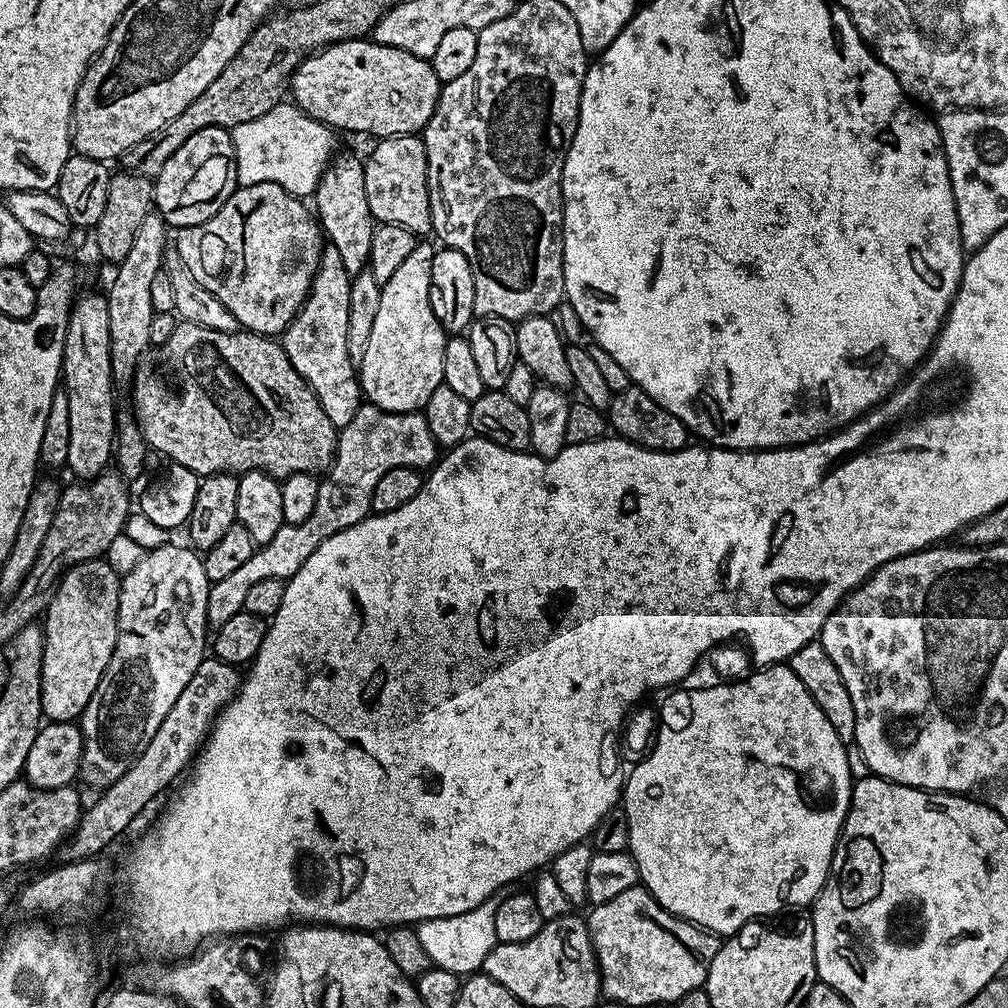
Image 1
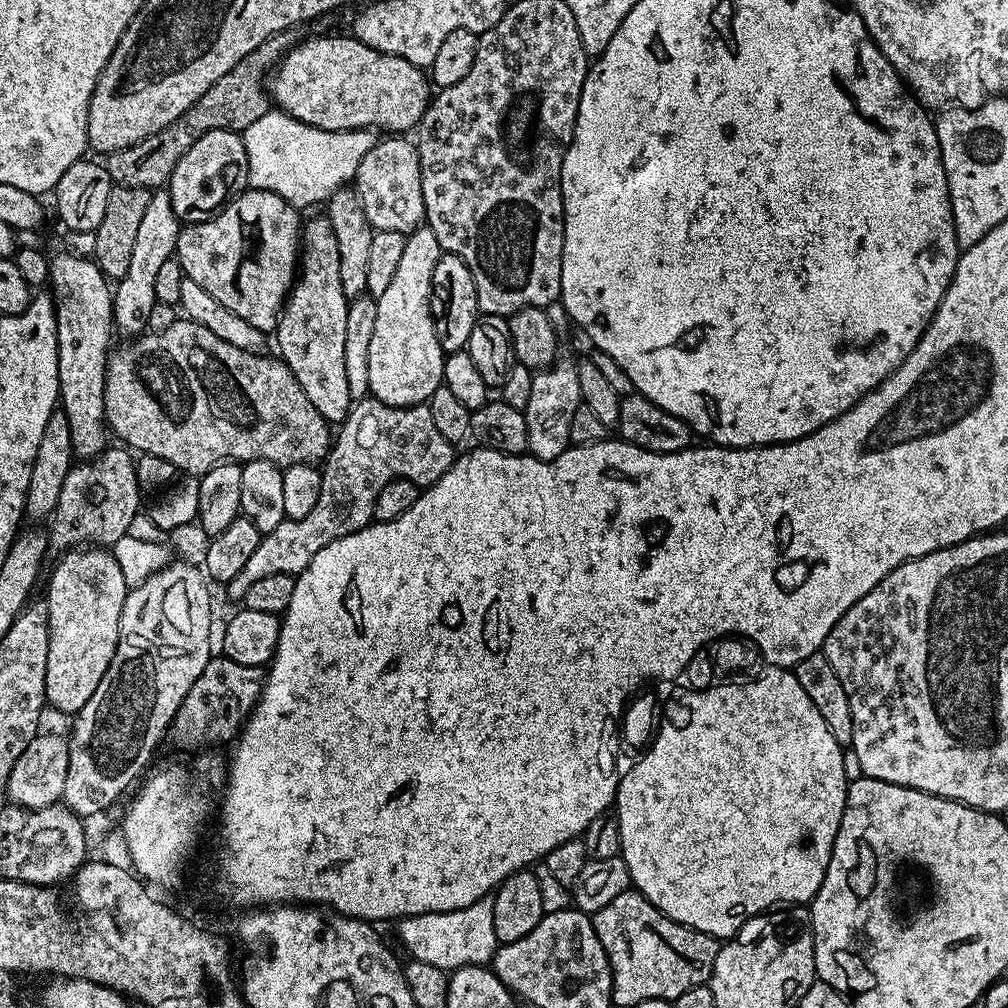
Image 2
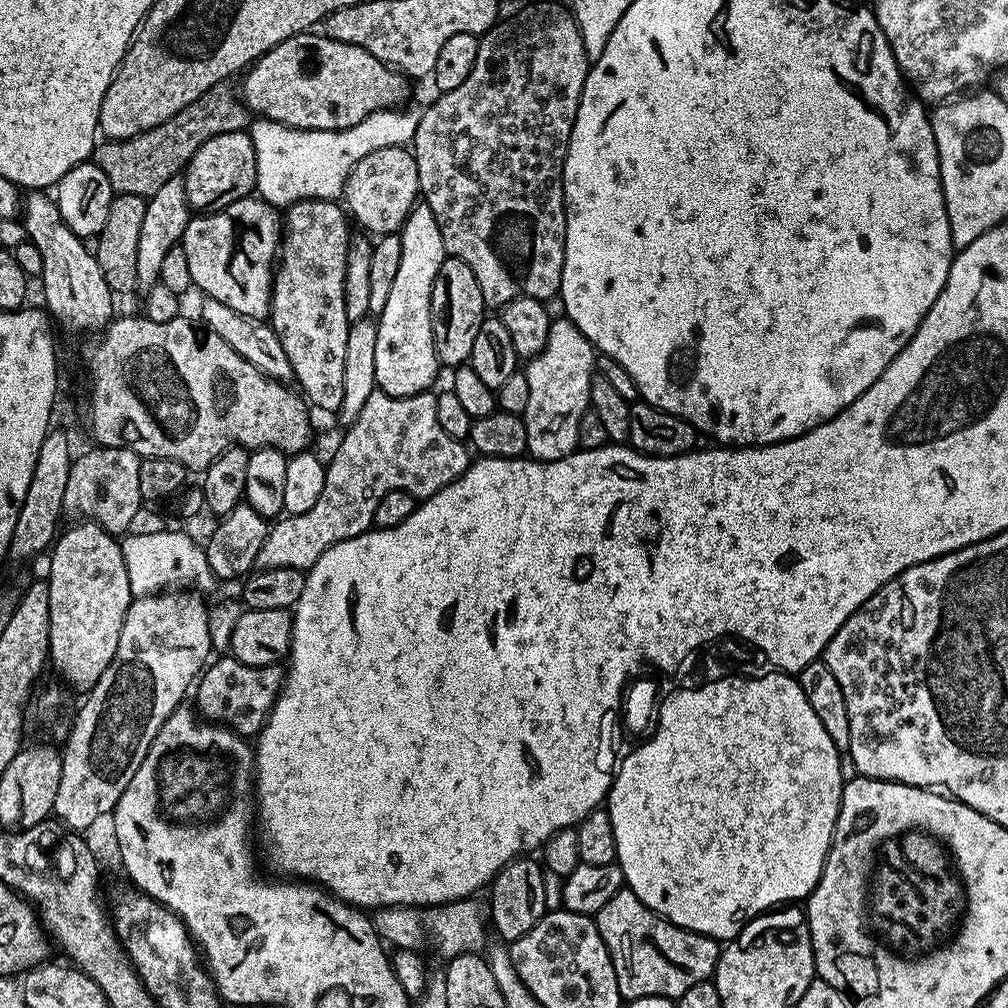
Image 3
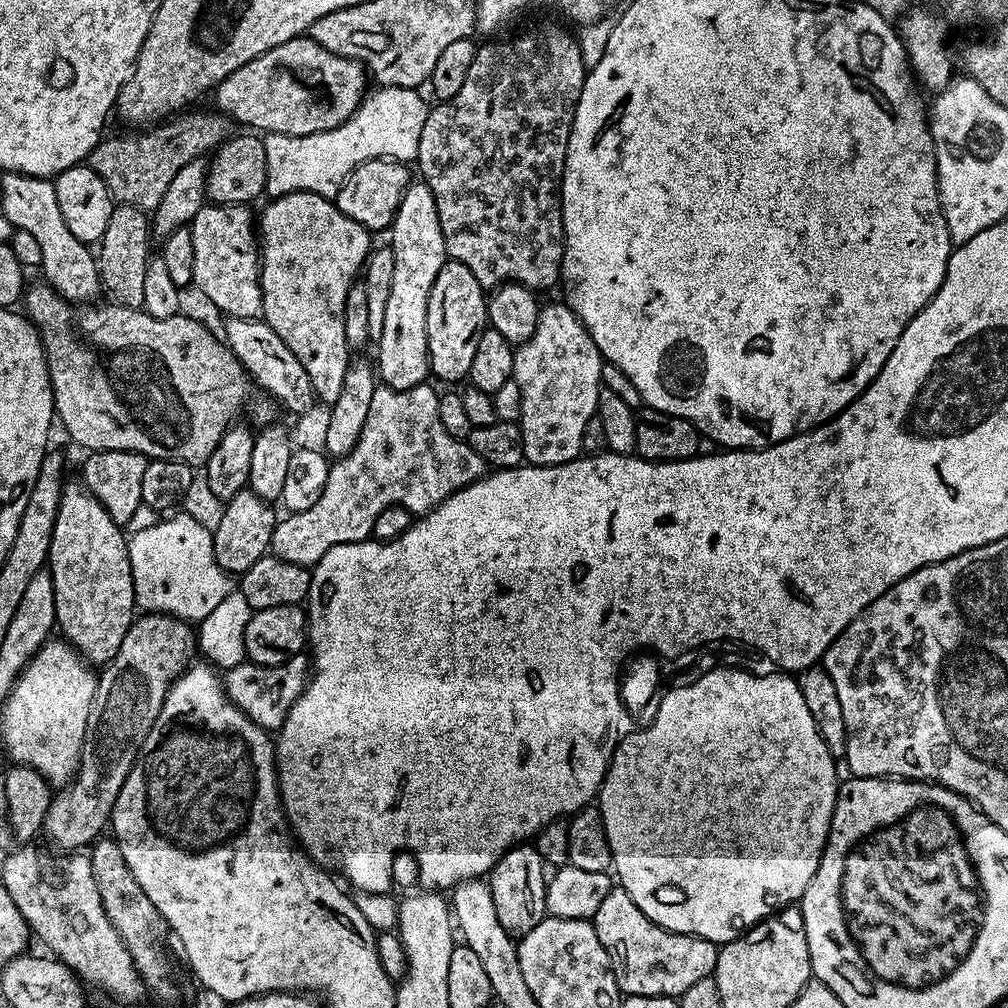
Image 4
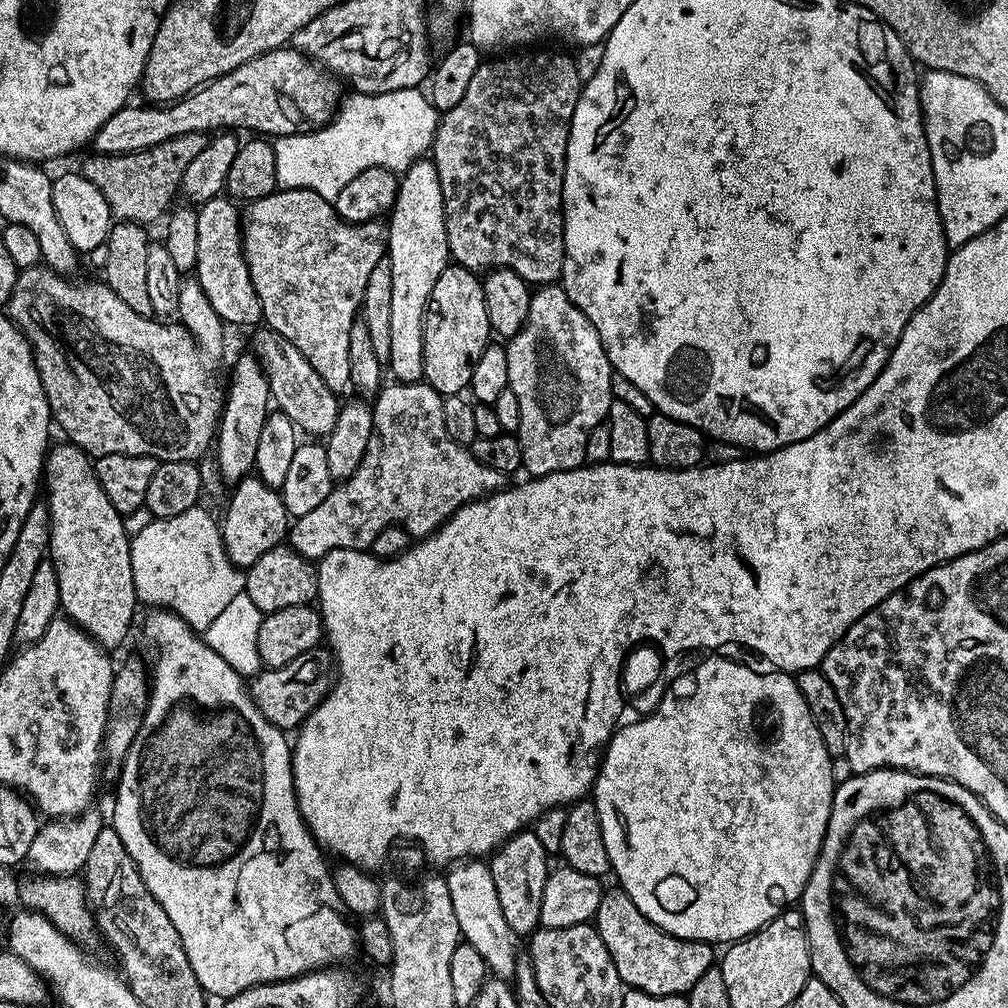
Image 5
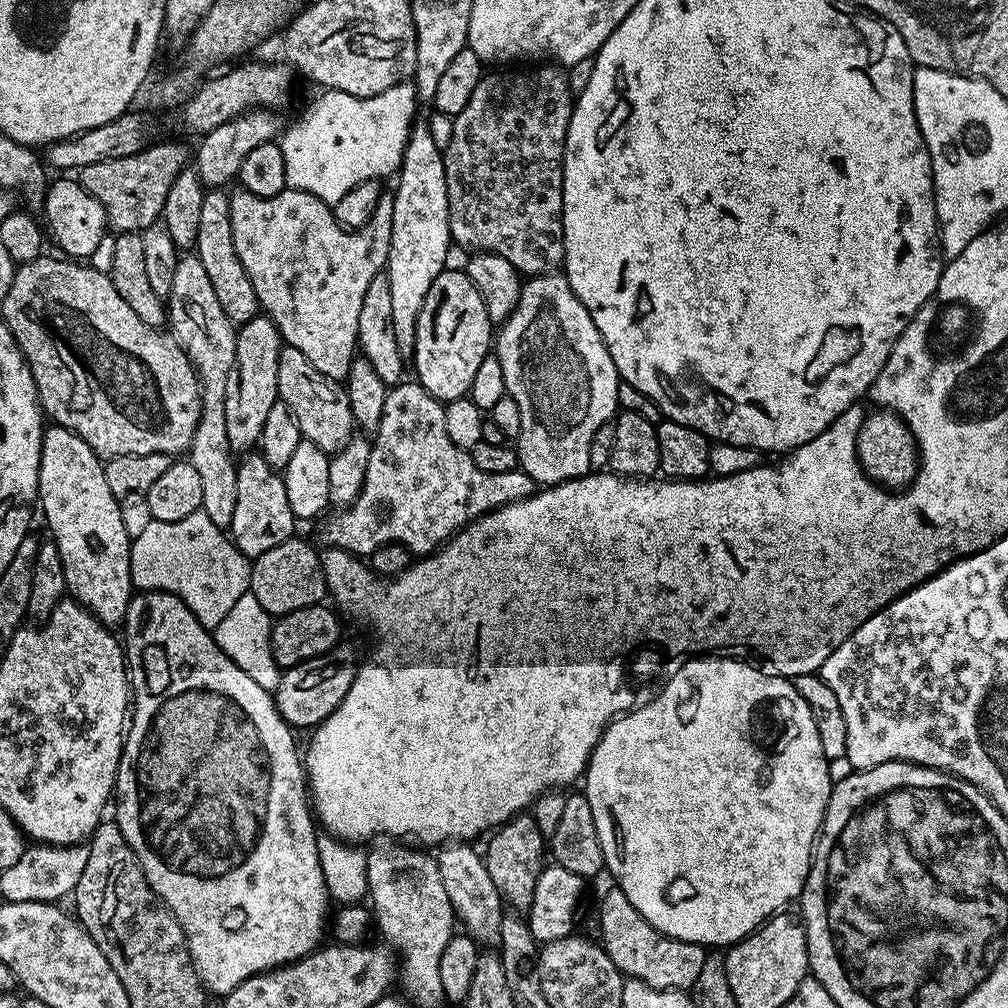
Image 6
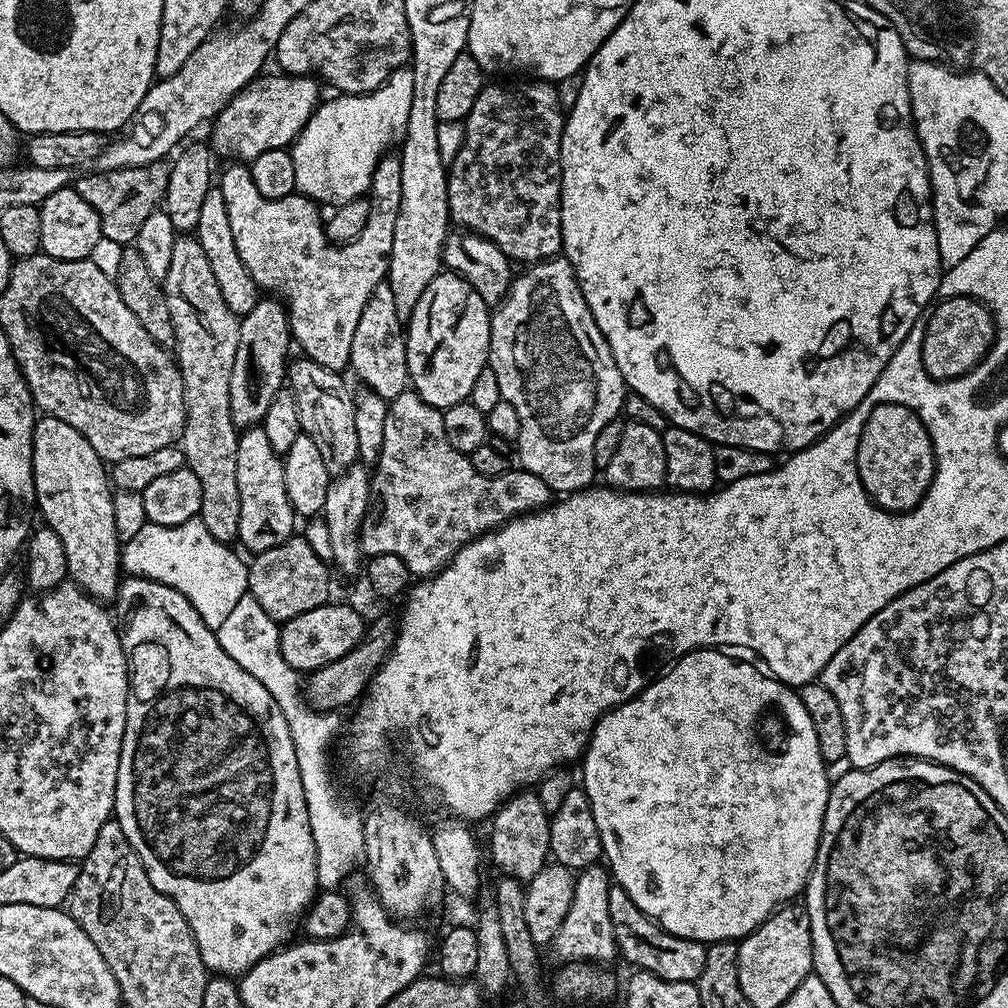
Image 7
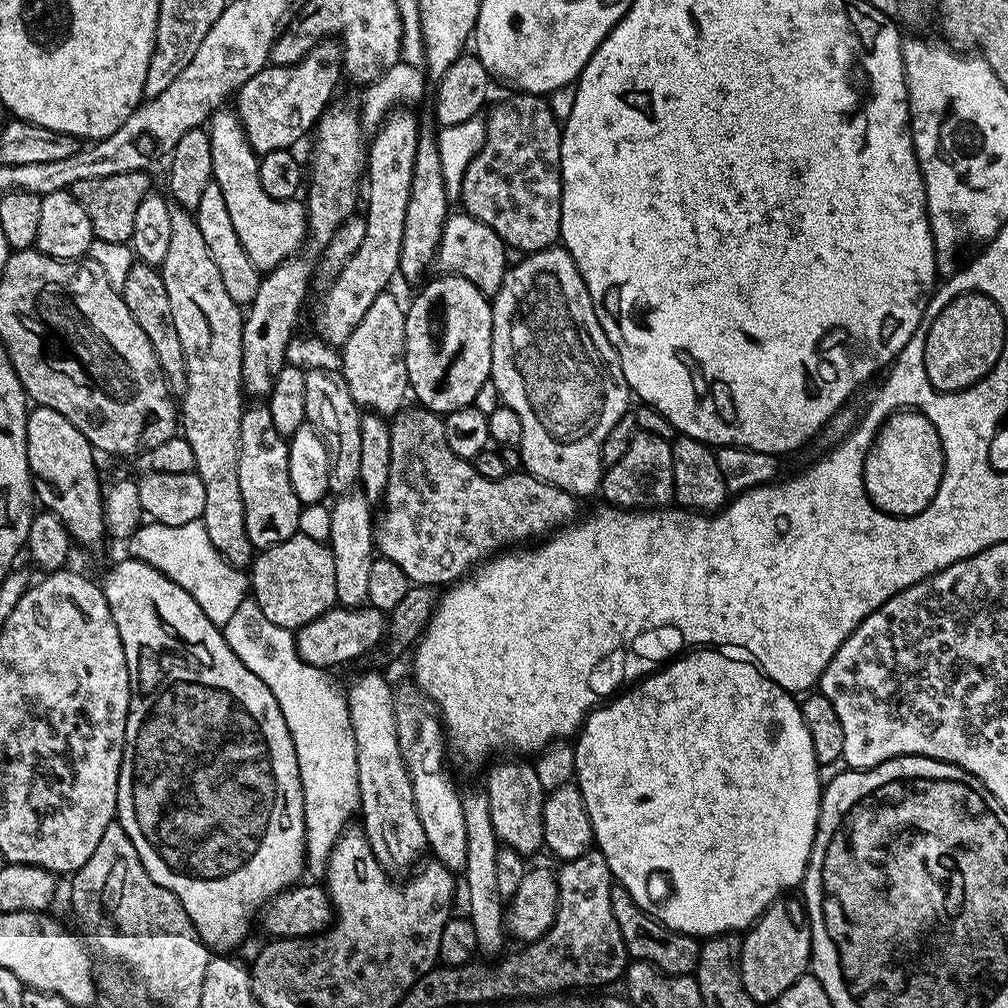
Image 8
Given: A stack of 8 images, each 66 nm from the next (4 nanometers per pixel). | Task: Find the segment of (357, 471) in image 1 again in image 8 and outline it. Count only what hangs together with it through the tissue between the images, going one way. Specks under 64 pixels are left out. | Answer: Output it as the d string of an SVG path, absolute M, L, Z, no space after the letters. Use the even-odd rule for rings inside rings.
M405 406L400 409L399 412L396 413L395 416L391 417L390 420L390 478L386 482L386 490L384 491L382 497L382 505L384 504L384 513L379 513L378 523L374 528L374 544L378 549L379 555L386 560L393 560L394 562L398 562L398 566L402 566L402 571L406 574L406 578L412 581L413 585L416 586L441 586L440 584L444 584L443 586L451 586L456 583L457 580L469 575L479 565L481 562L497 555L501 550L511 549L513 546L519 545L521 542L519 540L524 540L527 536L540 536L536 538L544 538L549 535L553 530L569 523L575 521L577 519L578 513L576 513L576 504L578 504L577 497L571 496L566 490L562 490L558 486L554 486L553 484L548 484L544 480L538 479L536 476L531 476L529 472L525 472L523 470L519 471L509 471L508 475L504 476L500 480L491 480L490 478L482 478L482 474L478 474L478 470L474 470L474 466L472 465L472 461L463 460L462 458L458 458L458 454L454 454L454 450L450 450L449 444L446 443L446 430L444 429L444 421L441 419L437 413L432 412L429 408L425 408L423 406L415 406L416 408L411 408L411 406Z

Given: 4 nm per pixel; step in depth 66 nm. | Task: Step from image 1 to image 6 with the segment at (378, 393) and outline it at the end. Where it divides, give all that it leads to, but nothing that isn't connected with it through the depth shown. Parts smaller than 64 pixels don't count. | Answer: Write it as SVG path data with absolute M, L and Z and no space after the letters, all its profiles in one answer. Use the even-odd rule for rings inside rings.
M413 123L412 132L408 135L408 145L404 151L404 163L398 173L400 181L396 184L396 192L392 196L394 202L394 222L390 238L390 254L386 271L390 278L390 295L392 301L394 339L398 342L398 350L411 357L416 349L416 327L418 314L422 310L422 302L426 302L426 294L430 294L430 286L434 286L434 278L445 271L448 260L448 248L452 244L452 235L448 225L448 195L446 194L446 170L444 154L436 144L431 127L427 123Z

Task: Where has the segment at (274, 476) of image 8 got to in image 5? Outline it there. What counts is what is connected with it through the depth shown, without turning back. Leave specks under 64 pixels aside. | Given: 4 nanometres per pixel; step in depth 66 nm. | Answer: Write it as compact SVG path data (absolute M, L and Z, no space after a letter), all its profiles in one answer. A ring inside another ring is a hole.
M253 474L240 481L231 489L230 495L227 497L228 509L224 512L224 520L220 524L220 533L224 539L224 549L230 558L230 562L241 570L247 570L251 564L258 562L258 558L262 558L262 554L266 554L266 550L274 550L281 547L285 543L288 529L290 527L290 517L283 504L281 493L275 488L266 486L266 482L262 482L260 477Z

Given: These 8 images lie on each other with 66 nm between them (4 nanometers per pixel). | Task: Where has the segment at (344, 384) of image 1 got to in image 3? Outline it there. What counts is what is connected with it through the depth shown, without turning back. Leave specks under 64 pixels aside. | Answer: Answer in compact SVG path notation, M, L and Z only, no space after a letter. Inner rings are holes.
M299 200L283 213L282 243L272 278L270 323L278 342L282 342L282 350L286 350L286 358L290 358L295 383L313 409L321 408L332 414L339 413L342 406L342 366L346 362L346 338L350 323L346 318L344 301L346 250L350 239L348 224L349 217L339 203L330 200Z

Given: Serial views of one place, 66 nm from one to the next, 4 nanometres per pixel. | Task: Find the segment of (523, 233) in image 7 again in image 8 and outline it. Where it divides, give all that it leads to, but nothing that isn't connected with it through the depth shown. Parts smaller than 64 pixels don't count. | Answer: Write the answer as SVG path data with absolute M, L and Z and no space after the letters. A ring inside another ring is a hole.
M512 94L509 100L491 105L492 113L486 116L485 142L462 178L459 203L469 216L486 222L509 249L517 248L520 254L540 252L551 248L561 239L564 218L564 181L562 179L562 124L550 110L543 96Z

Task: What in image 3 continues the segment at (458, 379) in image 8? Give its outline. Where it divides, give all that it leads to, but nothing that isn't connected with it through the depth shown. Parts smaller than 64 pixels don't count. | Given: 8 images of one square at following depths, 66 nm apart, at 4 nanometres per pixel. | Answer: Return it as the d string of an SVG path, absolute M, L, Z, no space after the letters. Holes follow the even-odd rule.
M448 256L438 270L438 278L434 278L432 291L434 346L441 365L460 366L470 360L474 338L477 337L478 328L485 319L486 305L482 298L482 290L478 290L478 278L474 278L474 270L470 270L466 262Z

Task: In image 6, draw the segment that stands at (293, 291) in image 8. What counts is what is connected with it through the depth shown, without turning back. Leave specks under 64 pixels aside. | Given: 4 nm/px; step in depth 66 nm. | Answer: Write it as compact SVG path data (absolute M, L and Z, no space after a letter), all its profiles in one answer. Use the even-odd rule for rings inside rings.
M258 314L253 320L239 325L234 366L230 366L230 378L226 378L226 438L230 438L233 453L251 453L260 443L262 425L278 402L278 358L281 347L280 332L269 316Z

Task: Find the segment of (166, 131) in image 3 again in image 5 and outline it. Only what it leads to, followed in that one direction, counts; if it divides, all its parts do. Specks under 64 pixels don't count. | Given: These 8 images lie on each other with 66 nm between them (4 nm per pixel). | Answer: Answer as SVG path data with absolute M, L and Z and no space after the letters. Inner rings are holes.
M202 132L178 134L178 138L166 138L166 142L158 142L158 146L150 146L146 150L138 150L130 154L117 156L101 156L91 154L84 160L82 175L98 190L102 190L102 198L110 206L113 217L120 222L134 222L152 226L156 219L163 217L173 207L172 199L180 192L180 183L186 174L186 166L206 150L209 137Z

